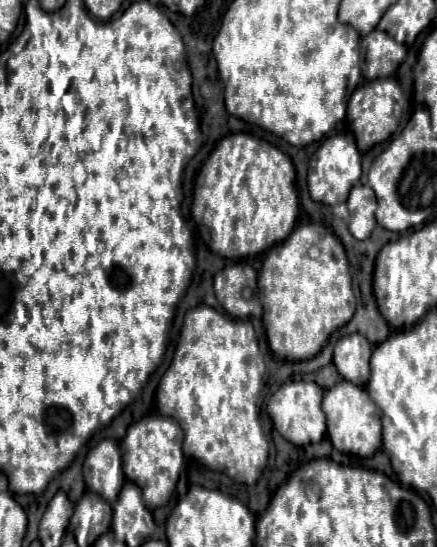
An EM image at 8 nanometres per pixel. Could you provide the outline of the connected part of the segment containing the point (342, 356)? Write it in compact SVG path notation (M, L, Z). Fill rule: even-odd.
M350 334L338 340L334 348L334 366L340 376L348 382L364 386L370 376L368 360L372 354L372 346L362 334Z

